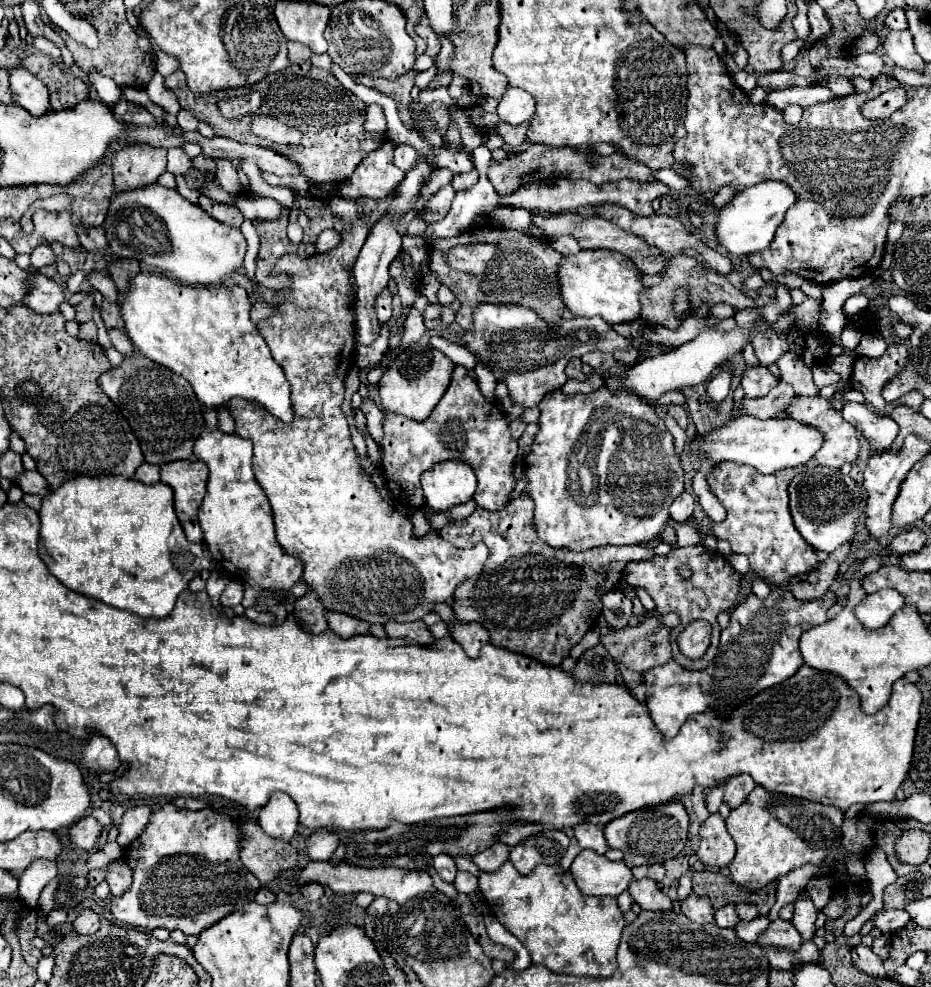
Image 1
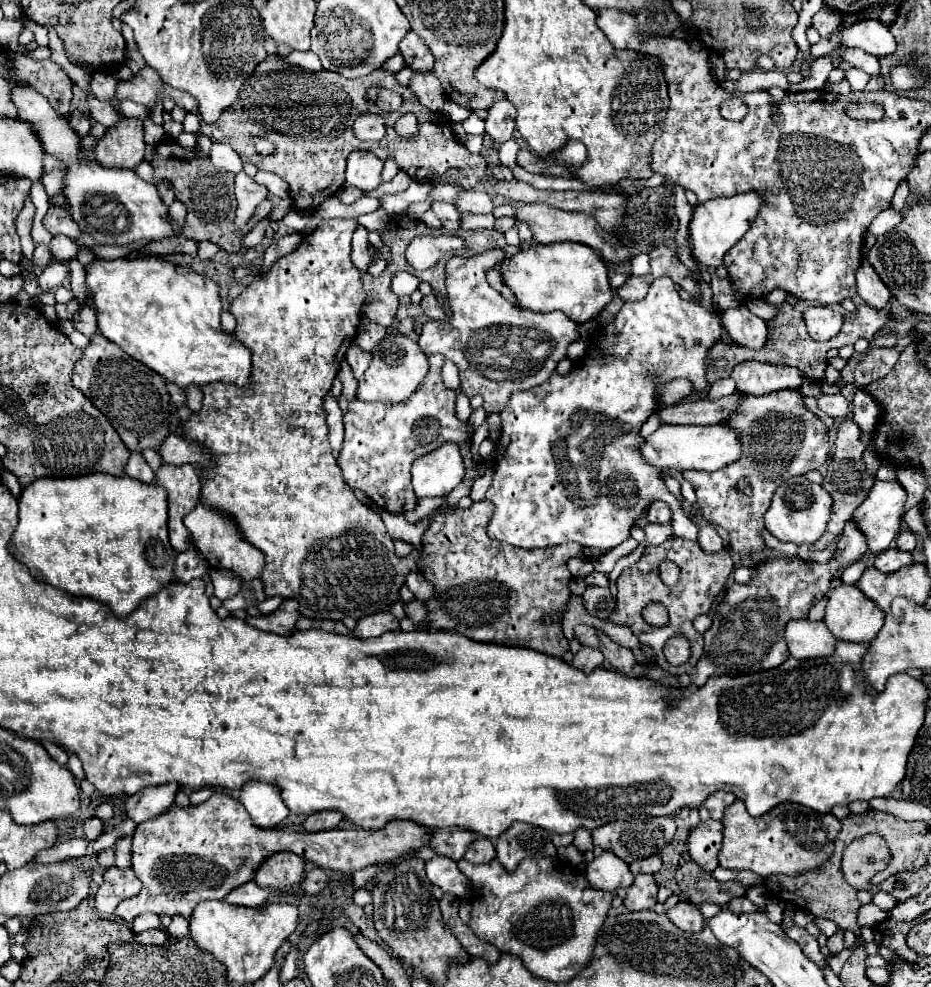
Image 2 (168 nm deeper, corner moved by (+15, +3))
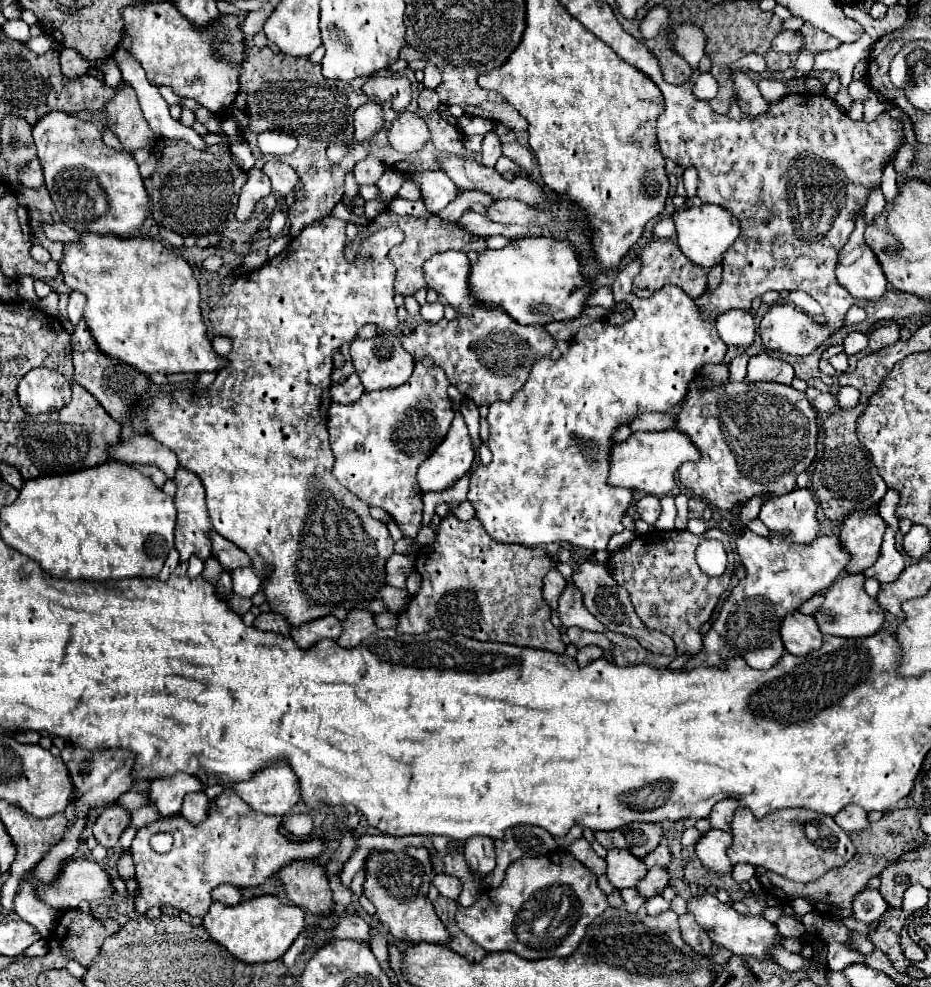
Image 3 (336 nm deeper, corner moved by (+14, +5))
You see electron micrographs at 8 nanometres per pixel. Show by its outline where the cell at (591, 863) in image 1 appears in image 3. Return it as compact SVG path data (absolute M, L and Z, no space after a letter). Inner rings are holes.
M610 849L606 863L608 863L606 877L616 889L634 887L648 871L640 859L636 859L628 851L620 851L620 849Z

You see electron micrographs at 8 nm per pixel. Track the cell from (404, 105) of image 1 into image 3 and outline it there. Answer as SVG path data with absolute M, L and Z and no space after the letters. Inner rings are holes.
M370 77L362 89L374 101L388 101L396 113L410 105L410 81L406 77Z

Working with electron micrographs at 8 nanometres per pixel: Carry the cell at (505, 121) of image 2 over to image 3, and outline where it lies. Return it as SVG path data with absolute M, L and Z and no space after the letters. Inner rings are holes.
M494 131L486 133L484 141L482 141L482 165L494 167L496 161L500 159L500 155L502 155L502 145L500 145L498 133L494 133Z

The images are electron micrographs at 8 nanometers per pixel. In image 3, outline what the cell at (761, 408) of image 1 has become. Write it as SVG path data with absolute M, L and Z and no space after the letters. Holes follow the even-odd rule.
M646 413L630 423L632 431L666 431L674 427L676 419L670 413Z

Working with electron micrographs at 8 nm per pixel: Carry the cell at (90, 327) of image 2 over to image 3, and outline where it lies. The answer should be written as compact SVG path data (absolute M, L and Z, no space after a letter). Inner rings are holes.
M70 293L70 303L68 303L68 319L72 325L78 325L84 317L84 305L86 305L86 299L84 295L80 293Z

